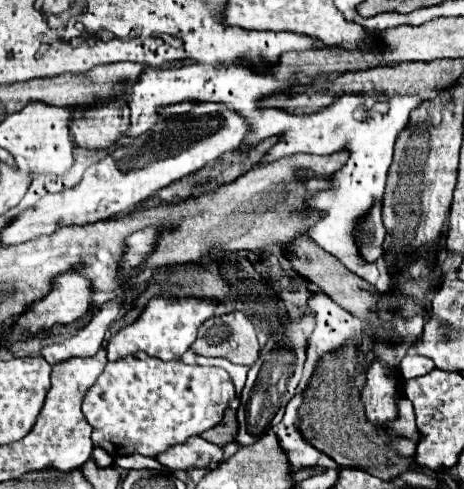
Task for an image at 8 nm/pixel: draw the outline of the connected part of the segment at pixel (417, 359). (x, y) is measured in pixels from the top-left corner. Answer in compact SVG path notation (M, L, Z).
M407 354L401 364L401 374L405 380L411 380L411 378L417 378L417 376L425 376L429 374L431 370L435 370L435 362L427 356L419 356L419 354Z

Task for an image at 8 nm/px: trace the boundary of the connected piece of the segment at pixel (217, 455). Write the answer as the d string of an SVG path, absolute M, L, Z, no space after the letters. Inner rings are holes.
M193 436L187 444L177 444L175 448L163 452L157 460L169 470L209 468L209 464L223 460L223 448L203 440L201 436Z

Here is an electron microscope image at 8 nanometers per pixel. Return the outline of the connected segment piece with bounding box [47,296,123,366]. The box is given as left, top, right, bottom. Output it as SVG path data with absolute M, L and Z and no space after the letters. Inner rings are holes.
M121 296L105 302L101 306L99 316L95 316L95 320L91 320L91 324L87 324L85 328L81 328L73 338L67 338L59 344L51 344L49 346L49 364L55 366L67 358L73 356L95 356L95 352L101 348L107 326L117 320L119 312L119 300L123 300Z

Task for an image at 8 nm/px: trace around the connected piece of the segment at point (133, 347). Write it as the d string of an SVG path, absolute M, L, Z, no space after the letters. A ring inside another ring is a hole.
M151 298L145 312L139 320L127 328L123 328L117 336L113 336L107 344L107 358L119 360L127 354L135 354L137 350L147 352L149 356L161 360L179 360L183 352L189 350L197 336L197 328L215 316L217 304L213 300L199 300L199 298Z

